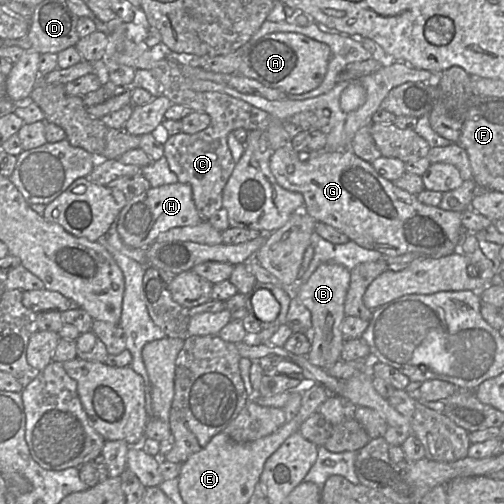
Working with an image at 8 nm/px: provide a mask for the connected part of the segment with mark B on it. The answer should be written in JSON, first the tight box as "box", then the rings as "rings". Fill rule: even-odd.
{"box":[294,263,350,370],"rings":[[[322,263],[305,283],[295,287],[294,298],[311,312],[312,317],[312,327],[304,333],[311,342],[311,350],[307,358],[313,365],[324,370],[328,370],[341,359],[341,351],[345,342],[341,326],[346,317],[344,304],[350,279],[350,271],[344,266]]]}

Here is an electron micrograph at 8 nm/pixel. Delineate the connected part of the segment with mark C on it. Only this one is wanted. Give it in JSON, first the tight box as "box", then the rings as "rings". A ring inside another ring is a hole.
{"box":[150,63,271,221],"rings":[[[176,63],[159,64],[158,67],[153,67],[150,69],[150,71],[153,74],[153,76],[156,78],[156,80],[159,82],[159,84],[161,85],[162,96],[167,97],[173,104],[189,107],[190,109],[192,109],[193,112],[203,112],[203,113],[206,113],[210,116],[210,119],[211,119],[210,124],[204,130],[199,131],[199,132],[194,133],[194,134],[187,134],[184,132],[174,134],[174,135],[170,136],[167,139],[167,141],[165,142],[165,144],[163,145],[164,146],[164,155],[163,156],[167,159],[170,170],[176,174],[179,183],[189,184],[191,186],[192,193],[193,193],[193,200],[194,200],[195,206],[197,208],[197,211],[198,211],[199,215],[201,216],[201,218],[203,219],[203,221],[208,221],[209,217],[211,217],[214,213],[216,213],[218,210],[220,210],[222,208],[222,206],[223,206],[223,203],[222,203],[223,190],[224,190],[231,174],[233,173],[235,166],[236,166],[236,162],[233,160],[231,151],[230,151],[230,149],[228,147],[228,143],[227,143],[227,137],[228,137],[229,133],[233,132],[234,130],[236,130],[238,128],[243,128],[247,131],[265,130],[271,122],[271,116],[266,111],[261,110],[259,108],[256,108],[256,107],[244,102],[243,100],[240,100],[238,98],[234,98],[234,97],[229,96],[227,94],[219,93],[219,92],[198,92],[196,90],[190,88],[190,86],[189,86],[190,80],[200,80],[200,79],[190,79],[190,78],[184,76],[180,71],[180,66]]]}

